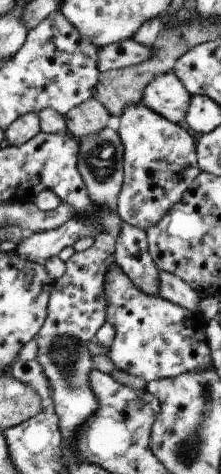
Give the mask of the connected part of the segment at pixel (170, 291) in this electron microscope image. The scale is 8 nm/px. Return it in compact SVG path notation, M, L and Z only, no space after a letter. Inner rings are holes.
M159 271L159 295L173 305L179 305L191 313L196 313L198 317L200 308L200 298L191 286L186 285L179 277L171 273Z

